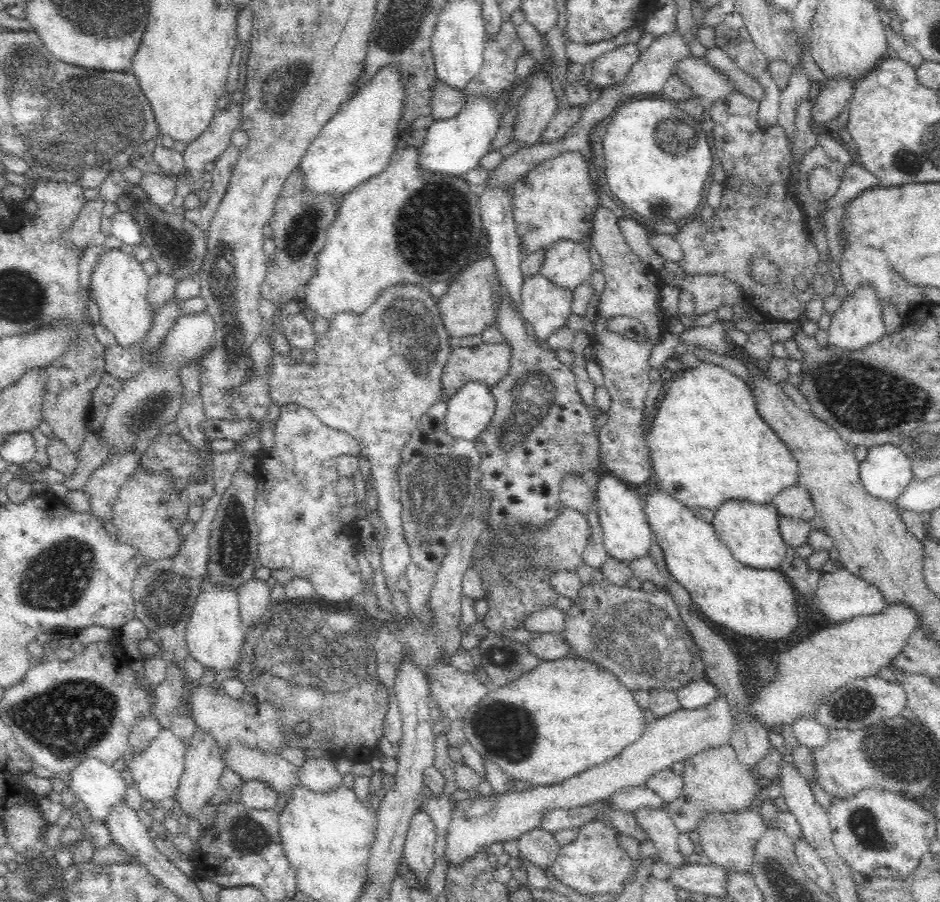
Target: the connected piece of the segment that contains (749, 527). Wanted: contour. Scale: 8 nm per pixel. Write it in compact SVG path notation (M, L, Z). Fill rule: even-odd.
M733 499L724 502L715 511L712 526L719 540L731 550L738 562L758 570L774 570L779 568L787 551L787 544L779 530L779 518L772 504L754 504Z

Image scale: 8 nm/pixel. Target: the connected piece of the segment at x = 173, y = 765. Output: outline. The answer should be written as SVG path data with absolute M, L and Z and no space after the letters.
M161 729L156 738L152 738L146 750L136 752L132 760L125 761L126 767L133 778L134 786L140 791L141 797L158 805L164 798L172 798L179 788L180 778L184 774L184 752L186 744L183 743L171 729Z

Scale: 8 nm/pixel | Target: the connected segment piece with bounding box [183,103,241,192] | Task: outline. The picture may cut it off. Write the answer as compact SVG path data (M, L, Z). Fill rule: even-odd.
M229 104L222 110L217 111L213 121L208 125L196 140L192 140L183 152L184 170L193 178L192 192L198 192L201 188L207 187L202 178L204 165L212 162L228 146L230 136L234 131L241 131L241 104Z

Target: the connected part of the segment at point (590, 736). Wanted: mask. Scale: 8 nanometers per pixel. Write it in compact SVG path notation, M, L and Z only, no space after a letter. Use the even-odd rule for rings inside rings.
M566 657L560 658L560 660L544 660L541 661L534 670L526 672L508 682L506 686L492 687L490 692L474 706L470 706L470 710L462 716L464 735L466 735L466 742L477 750L484 761L488 761L497 767L500 767L509 778L515 780L521 780L522 782L529 782L531 785L550 786L561 783L567 778L572 778L592 766L600 766L604 762L612 760L612 758L618 756L626 746L631 745L632 742L636 742L640 738L640 734L644 733L646 729L646 722L644 717L645 710L638 705L636 699L633 697L633 692L628 690L624 686L614 673L610 673L610 670L602 669L602 667L588 661L586 659L578 657Z

